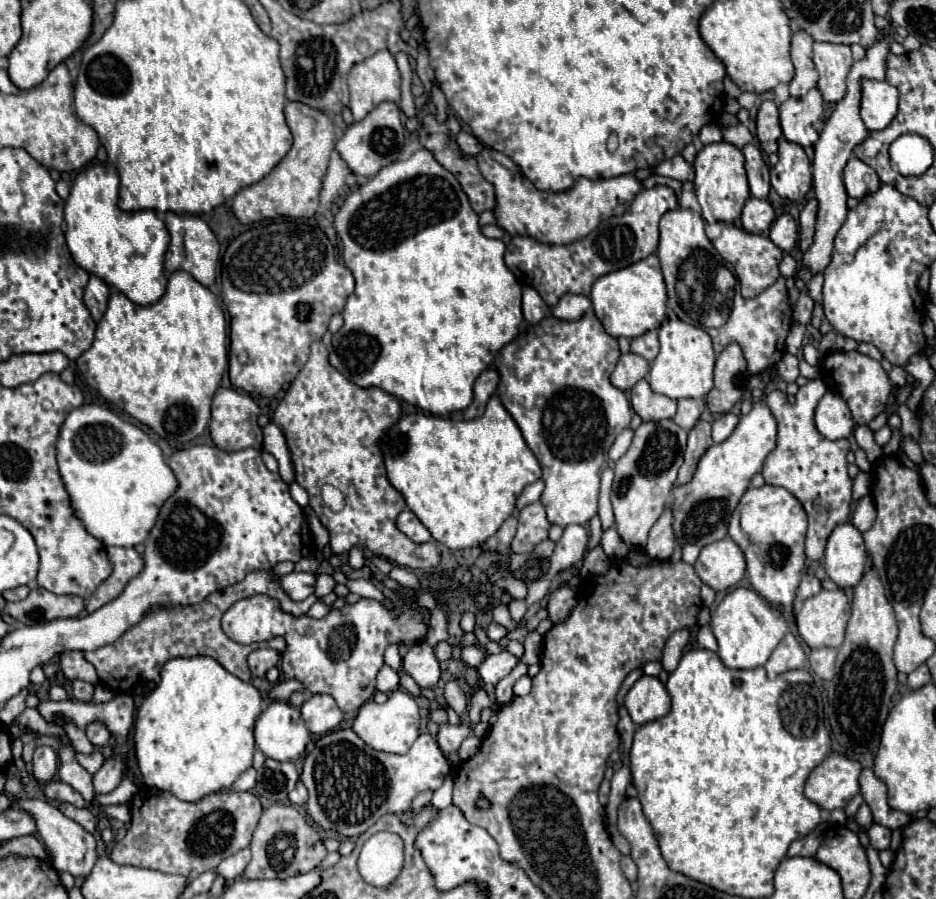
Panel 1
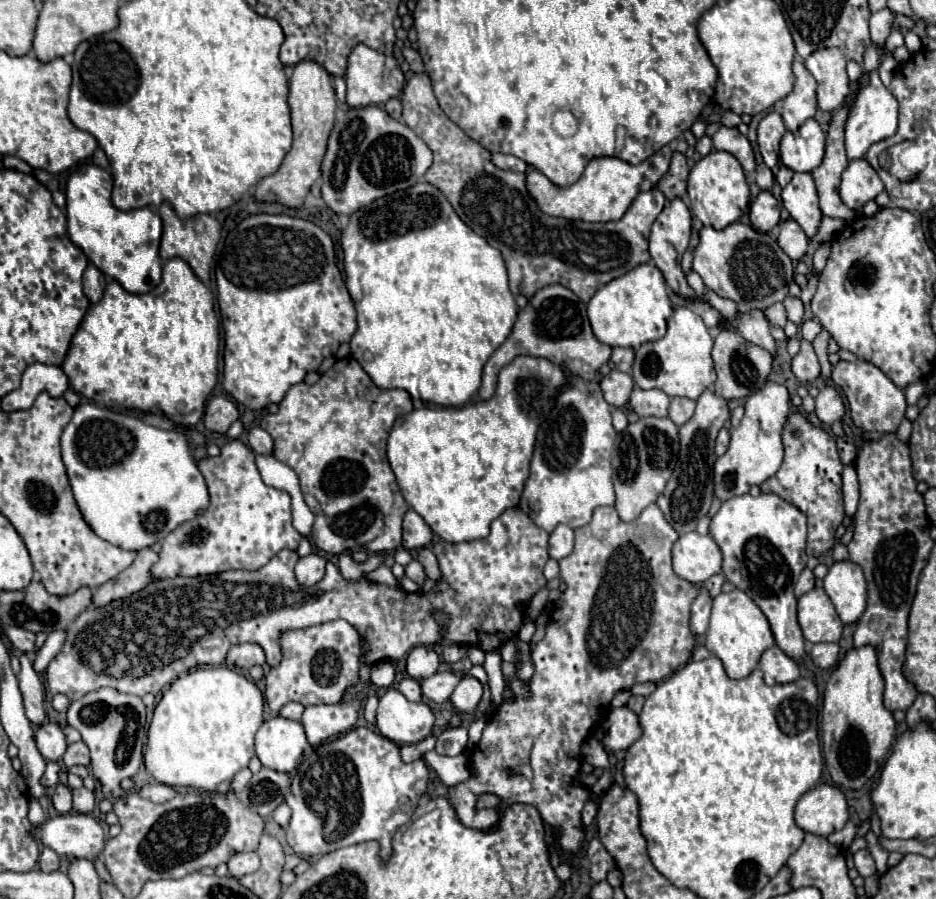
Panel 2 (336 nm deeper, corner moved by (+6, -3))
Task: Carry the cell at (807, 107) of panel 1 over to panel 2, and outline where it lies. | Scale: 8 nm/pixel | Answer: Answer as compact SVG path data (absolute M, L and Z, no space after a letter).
M807 120L797 132L785 132L781 140L781 162L793 172L811 172L825 154L825 134L817 120Z

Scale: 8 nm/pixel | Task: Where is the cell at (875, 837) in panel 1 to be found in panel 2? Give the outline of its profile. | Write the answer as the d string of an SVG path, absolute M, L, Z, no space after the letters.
M867 848L859 850L853 858L855 858L855 868L857 868L857 872L859 872L863 878L875 874L875 860L873 860L873 856L869 854Z

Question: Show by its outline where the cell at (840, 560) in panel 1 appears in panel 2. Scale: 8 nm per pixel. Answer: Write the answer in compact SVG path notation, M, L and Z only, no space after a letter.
M851 560L833 562L825 576L825 592L843 624L857 622L865 610L867 602L867 586L863 578L863 570L859 564Z

